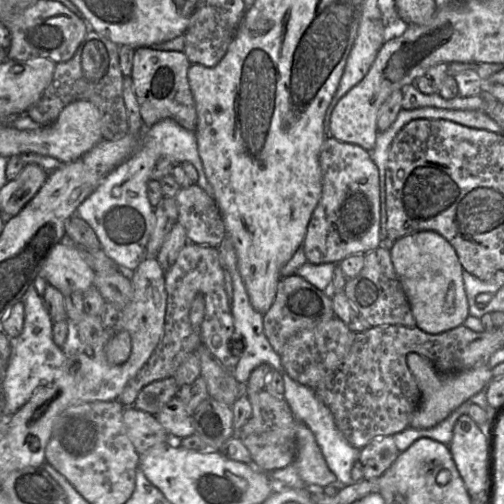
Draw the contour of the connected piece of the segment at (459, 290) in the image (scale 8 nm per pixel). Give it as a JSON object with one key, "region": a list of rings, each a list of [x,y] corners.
{"region":[[[434,231],[405,235],[390,247],[391,260],[416,320],[416,327],[439,334],[463,325],[469,316],[464,290],[463,267],[451,244]]]}

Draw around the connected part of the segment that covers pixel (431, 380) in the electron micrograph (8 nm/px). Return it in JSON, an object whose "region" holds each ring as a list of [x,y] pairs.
{"region":[[[409,353],[406,362],[421,393],[419,405],[410,420],[409,427],[415,429],[427,429],[436,426],[460,405],[470,400],[480,391],[485,390],[493,379],[491,369],[488,366],[444,374],[438,372],[428,358],[417,353]]]}

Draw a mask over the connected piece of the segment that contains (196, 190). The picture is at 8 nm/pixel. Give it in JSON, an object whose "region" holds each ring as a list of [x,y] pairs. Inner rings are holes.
{"region":[[[198,184],[182,188],[174,198],[178,205],[178,222],[185,228],[188,240],[218,248],[226,229],[216,201]]]}

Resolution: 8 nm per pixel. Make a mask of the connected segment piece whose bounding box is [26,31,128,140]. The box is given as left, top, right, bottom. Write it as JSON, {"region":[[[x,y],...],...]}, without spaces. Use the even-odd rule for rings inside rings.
{"region":[[[89,31],[70,60],[56,63],[51,83],[41,97],[27,110],[26,114],[39,125],[48,126],[57,120],[59,114],[67,105],[75,101],[85,100],[94,104],[100,112],[102,140],[122,138],[128,133],[128,117],[123,99],[124,76],[119,65],[119,48],[119,45],[107,38],[94,31]]]}

